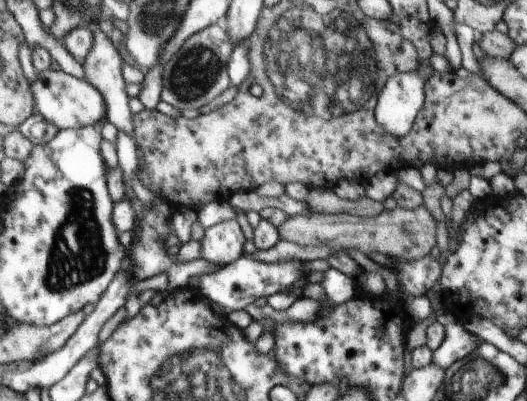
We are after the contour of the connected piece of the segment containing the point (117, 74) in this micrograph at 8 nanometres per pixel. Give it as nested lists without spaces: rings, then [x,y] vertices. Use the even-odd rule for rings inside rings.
[[[97,23],[93,25],[94,44],[91,51],[87,54],[84,63],[86,79],[89,80],[105,96],[108,105],[108,121],[117,127],[118,131],[128,133],[132,139],[134,127],[132,124],[132,113],[127,106],[127,81],[123,77],[123,57],[113,45],[109,33],[103,33],[98,28]]]

